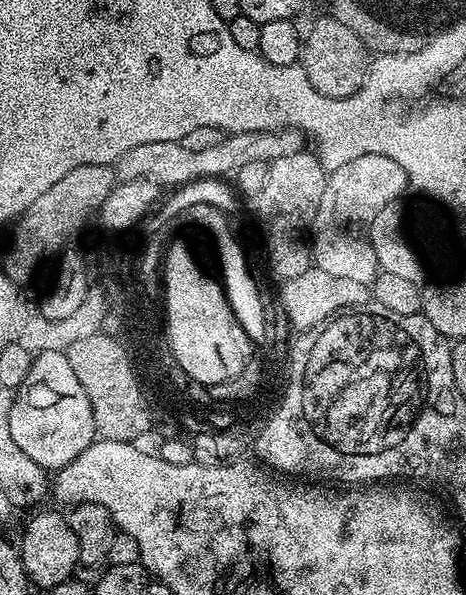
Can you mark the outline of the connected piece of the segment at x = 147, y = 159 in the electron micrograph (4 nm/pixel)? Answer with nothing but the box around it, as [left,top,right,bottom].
[116,130,304,186]

